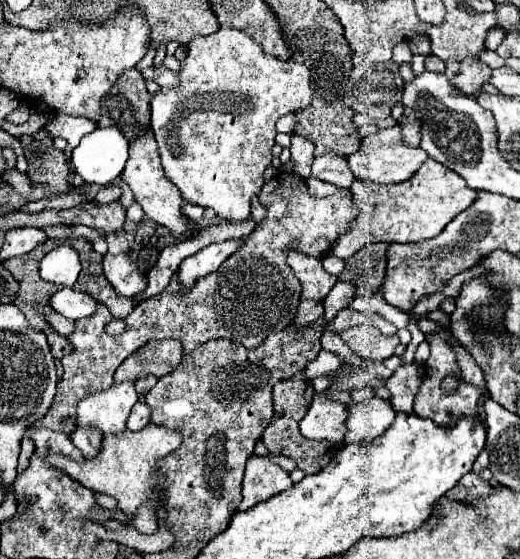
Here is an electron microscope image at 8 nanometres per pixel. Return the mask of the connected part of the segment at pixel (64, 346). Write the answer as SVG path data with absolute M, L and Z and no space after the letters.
M38 330L38 332L44 332L44 334L46 334L54 358L60 360L60 358L64 358L64 356L70 352L70 342L68 342L68 338L58 336L58 332L52 332L52 330Z

